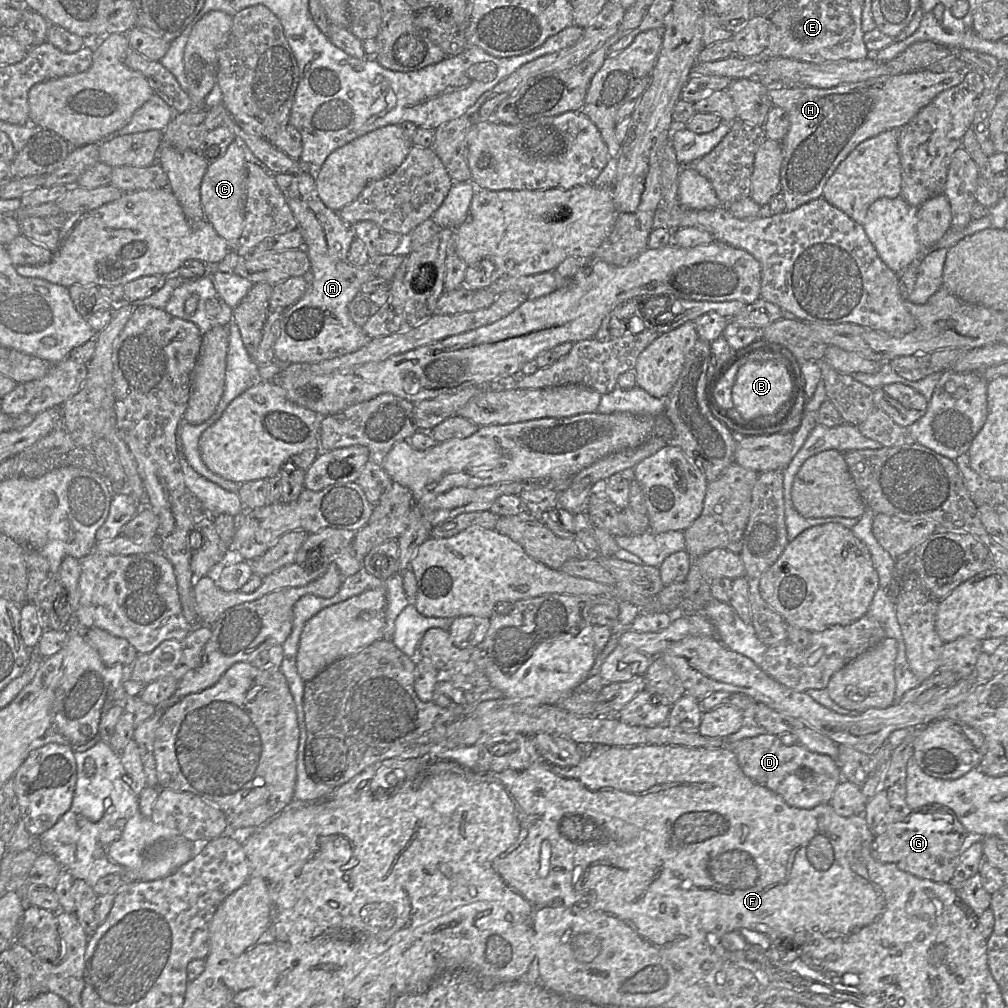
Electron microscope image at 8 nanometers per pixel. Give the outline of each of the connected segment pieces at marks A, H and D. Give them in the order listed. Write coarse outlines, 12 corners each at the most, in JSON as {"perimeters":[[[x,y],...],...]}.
{"perimeters":[[[300,197],[287,202],[311,270],[283,311],[274,357],[315,363],[369,338],[348,306],[376,276],[331,256]],[[967,71],[832,88],[768,85],[785,211],[822,197],[860,143],[900,129]],[[771,734],[733,745],[743,773],[791,807],[828,804],[837,762]]]}

